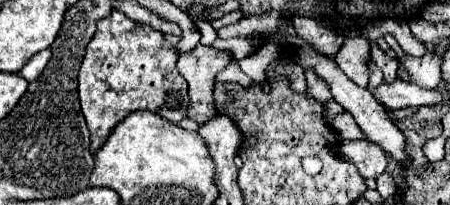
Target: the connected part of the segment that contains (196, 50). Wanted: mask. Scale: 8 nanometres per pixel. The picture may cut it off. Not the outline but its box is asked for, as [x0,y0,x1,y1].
[177,43,231,123]

